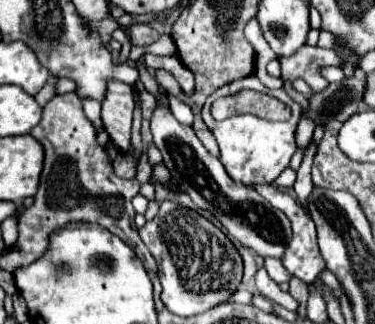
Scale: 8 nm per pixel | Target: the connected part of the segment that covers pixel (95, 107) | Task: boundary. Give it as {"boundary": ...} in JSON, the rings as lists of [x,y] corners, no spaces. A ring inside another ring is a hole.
{"boundary":[[[91,98],[82,99],[83,110],[97,131],[103,128],[101,121],[101,104]]]}

